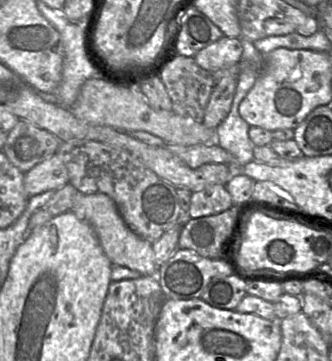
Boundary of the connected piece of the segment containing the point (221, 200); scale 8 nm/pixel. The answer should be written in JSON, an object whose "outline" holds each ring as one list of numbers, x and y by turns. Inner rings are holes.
{"outline":[[209,185,192,192,188,213,190,218,196,219,219,214,232,206,233,201,225,185]]}

